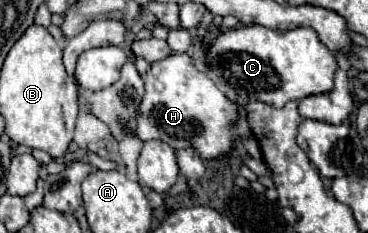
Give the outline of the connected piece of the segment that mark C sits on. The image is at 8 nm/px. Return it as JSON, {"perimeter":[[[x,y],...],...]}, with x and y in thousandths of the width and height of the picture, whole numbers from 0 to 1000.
{"perimeter":[[[671,107],[601,142],[563,219],[563,322],[617,416],[660,425],[666,399],[671,425],[742,459],[769,459],[780,433],[813,433],[856,399],[894,399],[910,296],[921,296],[910,236],[834,116],[747,133],[715,107]]]}

